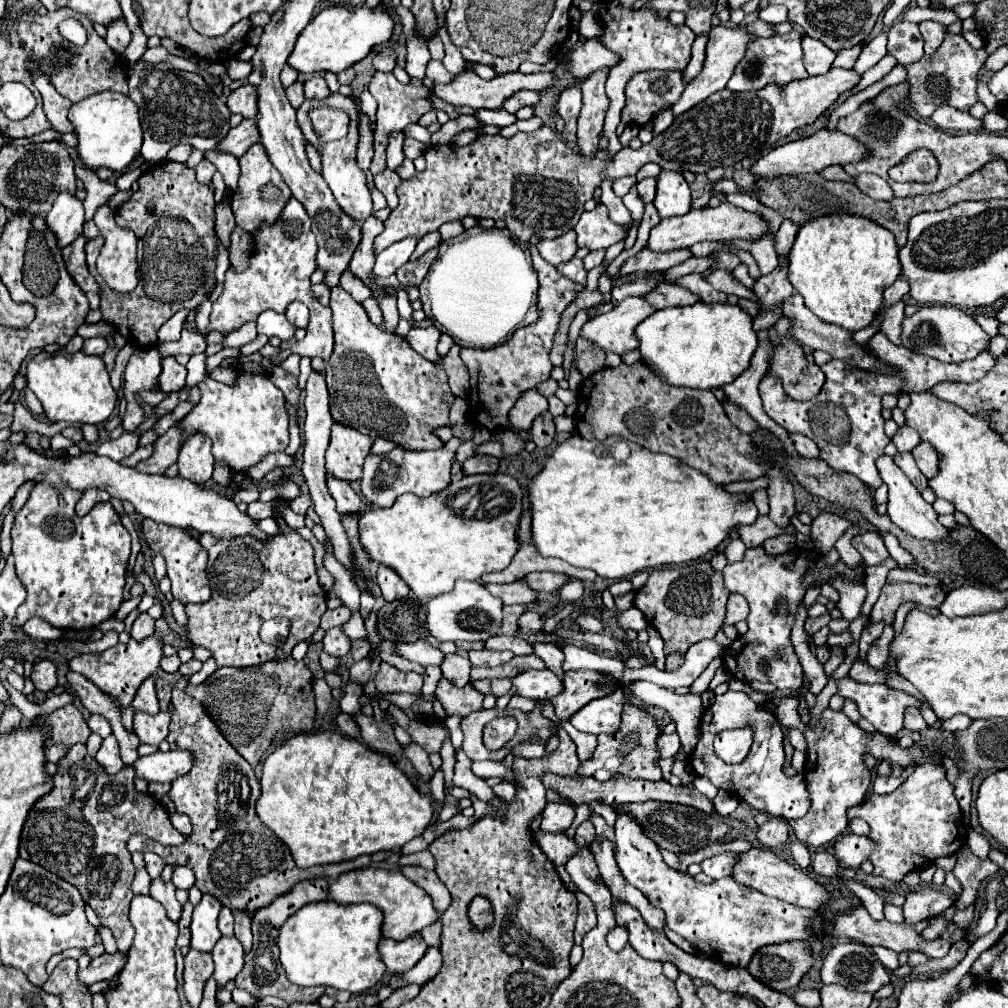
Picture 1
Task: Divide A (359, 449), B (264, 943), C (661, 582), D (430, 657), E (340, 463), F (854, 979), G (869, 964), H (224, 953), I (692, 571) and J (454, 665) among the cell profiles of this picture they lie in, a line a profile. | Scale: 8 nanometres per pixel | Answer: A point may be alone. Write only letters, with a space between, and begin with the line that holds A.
A E
B
C I
D
F G
H
J

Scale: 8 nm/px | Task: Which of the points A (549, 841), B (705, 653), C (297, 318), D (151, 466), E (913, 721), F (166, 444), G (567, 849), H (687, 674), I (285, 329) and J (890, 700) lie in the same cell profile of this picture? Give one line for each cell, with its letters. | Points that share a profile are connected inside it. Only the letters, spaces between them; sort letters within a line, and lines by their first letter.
A G
B H
C
D F
E
I
J

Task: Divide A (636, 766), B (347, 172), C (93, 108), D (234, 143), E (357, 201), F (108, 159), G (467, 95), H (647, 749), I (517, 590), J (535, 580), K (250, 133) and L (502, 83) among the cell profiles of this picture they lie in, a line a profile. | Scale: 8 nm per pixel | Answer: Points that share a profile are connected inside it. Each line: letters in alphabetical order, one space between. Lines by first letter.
A H
B E
C F
D K
G L
I
J

